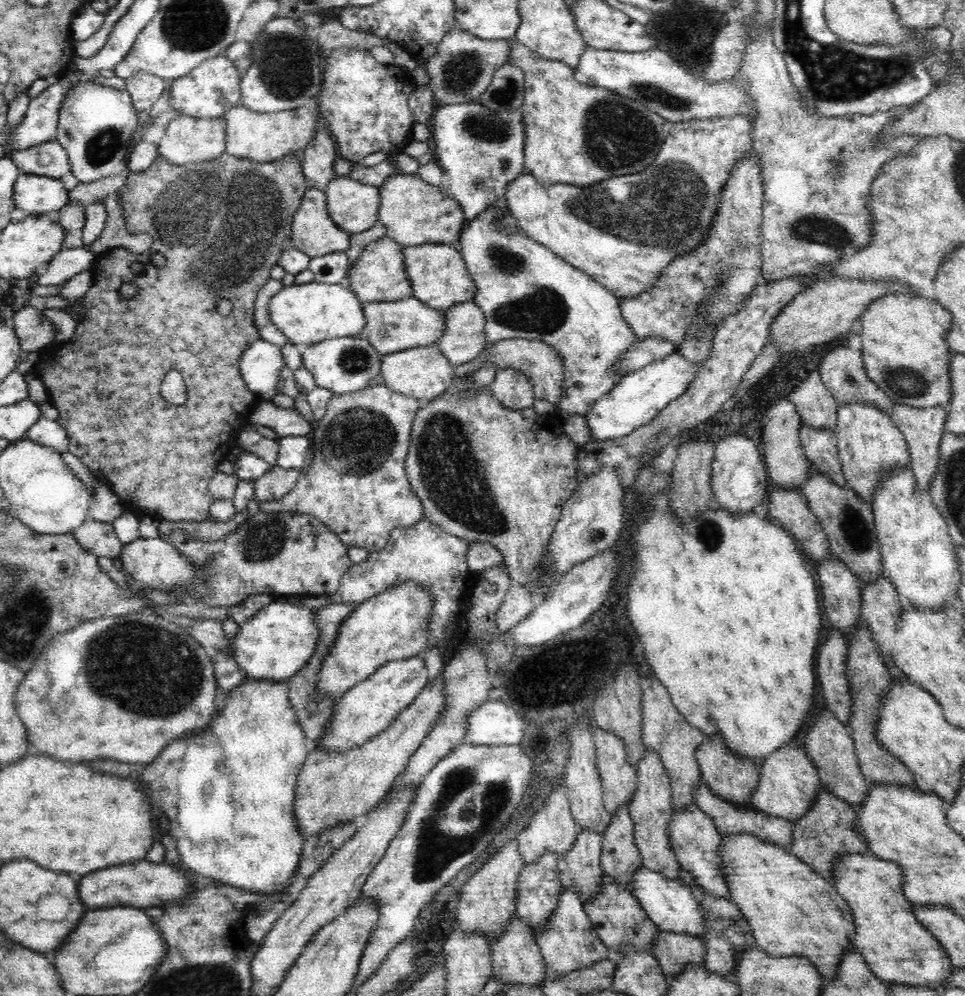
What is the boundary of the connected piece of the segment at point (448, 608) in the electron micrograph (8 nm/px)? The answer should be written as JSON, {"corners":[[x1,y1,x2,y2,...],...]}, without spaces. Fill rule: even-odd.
{"corners":[[422,519,409,527,392,529,386,546,379,552,368,552,364,562,354,563,344,574,340,586,330,599,334,603,361,603,378,594,390,591,400,584,416,583,434,595,430,611,430,635,425,646,428,652,434,644,444,642,446,628,453,619,461,619,468,598,477,584,476,574,468,569,468,548,470,542,463,537,454,536,442,527]]}

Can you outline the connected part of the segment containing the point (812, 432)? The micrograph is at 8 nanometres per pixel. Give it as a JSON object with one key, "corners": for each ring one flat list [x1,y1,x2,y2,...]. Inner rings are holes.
{"corners":[[803,422,800,425,799,439,813,466,830,479,834,479,838,485,848,486,839,457,837,434,834,431,816,429]]}

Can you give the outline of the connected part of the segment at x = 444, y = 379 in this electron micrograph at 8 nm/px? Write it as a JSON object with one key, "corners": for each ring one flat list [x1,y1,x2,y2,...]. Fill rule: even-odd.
{"corners":[[435,345,382,355,379,362,379,373,384,378,384,386,423,402,441,395,453,383,456,379,454,368]]}

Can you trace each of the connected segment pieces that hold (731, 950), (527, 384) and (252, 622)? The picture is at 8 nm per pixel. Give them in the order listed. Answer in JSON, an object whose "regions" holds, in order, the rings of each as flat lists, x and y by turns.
{"regions":[[[682,866,679,868,679,874,681,875,676,879,692,888,694,898,699,906,703,908,703,914,705,914,702,938,700,938,705,948,705,966,722,976,732,979,731,970,735,965,735,954,742,949,757,946,742,911,730,899,716,897,716,895,702,891,702,888,698,887,698,883,692,881,690,872]],[[502,367,497,371,490,388,498,402,514,410,533,407,537,399,532,381,522,371,512,367]],[[272,601,261,608,256,616,252,616,248,622,239,626,238,634,229,639,231,647,227,651,238,663,240,670,246,676,256,679,266,679,288,682,290,677,298,672,313,655,317,643,318,627,316,627,316,612,314,609,292,603]]]}

